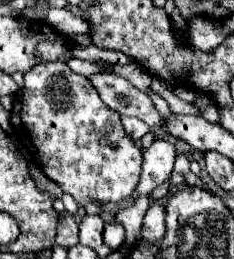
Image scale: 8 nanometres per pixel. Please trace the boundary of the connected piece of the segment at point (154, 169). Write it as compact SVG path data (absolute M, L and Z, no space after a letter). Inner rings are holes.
M158 139L152 143L152 147L148 147L144 151L144 165L142 165L142 179L138 183L138 189L136 193L128 199L128 201L122 201L120 203L120 209L126 209L134 203L134 199L138 195L148 195L152 189L156 189L158 185L162 185L170 173L172 173L172 165L174 165L174 157L176 157L176 151L174 151L174 145L170 145L168 141L164 139Z

